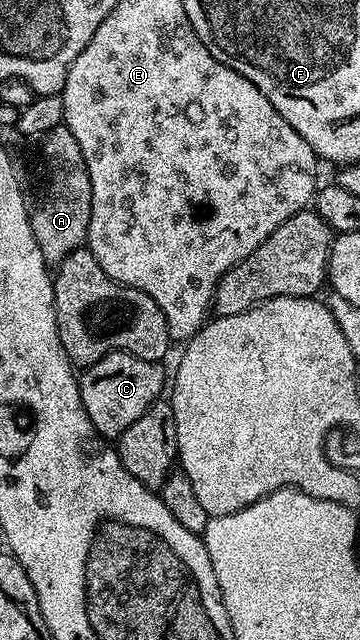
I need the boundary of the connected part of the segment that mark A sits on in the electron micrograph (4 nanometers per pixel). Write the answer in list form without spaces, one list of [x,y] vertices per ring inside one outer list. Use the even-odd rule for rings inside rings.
[[[63,125],[43,136],[40,155],[44,158],[44,192],[36,207],[31,208],[30,218],[38,249],[50,265],[58,265],[70,253],[81,250],[88,241],[88,226],[92,216],[92,186],[86,161],[74,133]]]

